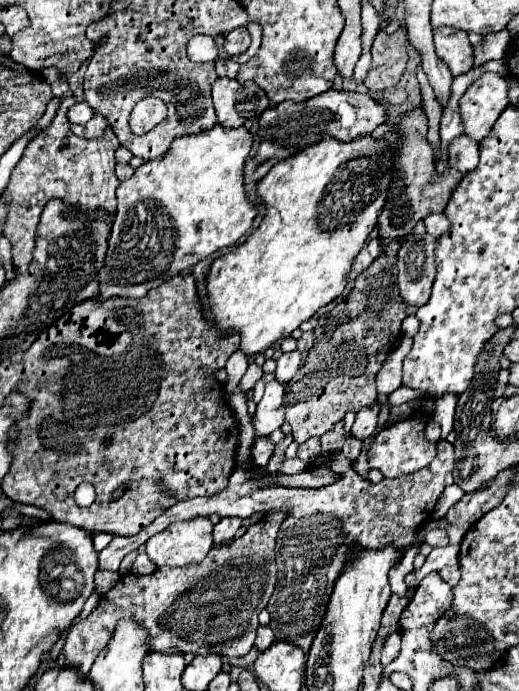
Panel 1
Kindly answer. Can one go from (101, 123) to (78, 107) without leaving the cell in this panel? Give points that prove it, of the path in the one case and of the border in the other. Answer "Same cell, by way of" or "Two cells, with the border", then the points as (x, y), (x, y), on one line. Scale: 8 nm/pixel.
Two cells, with the border (70, 125), (86, 124), (87, 122), (89, 122), (89, 120), (91, 120), (91, 118), (93, 118), (94, 113)

